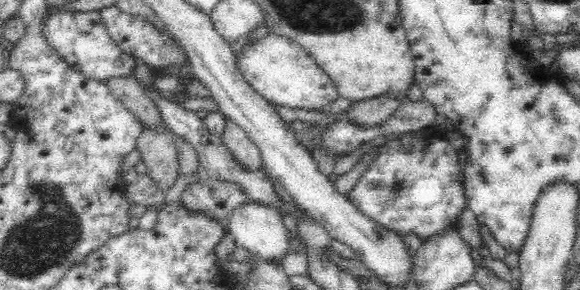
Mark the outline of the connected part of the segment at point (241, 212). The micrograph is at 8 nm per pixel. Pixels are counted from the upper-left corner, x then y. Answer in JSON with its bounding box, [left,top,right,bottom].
[226,202,290,266]

